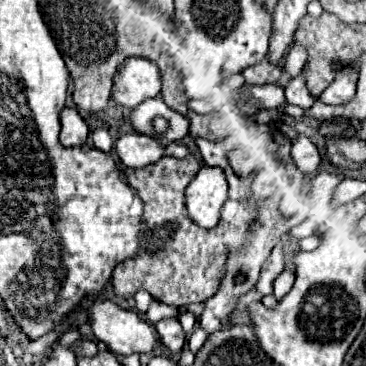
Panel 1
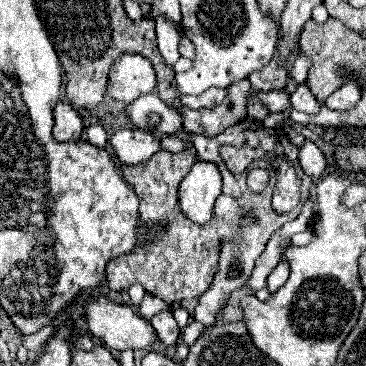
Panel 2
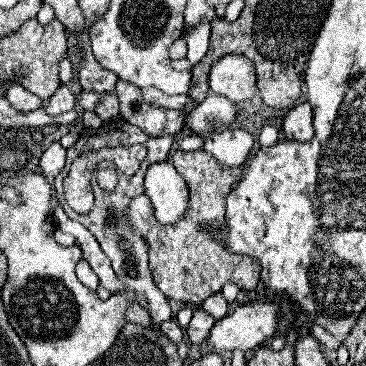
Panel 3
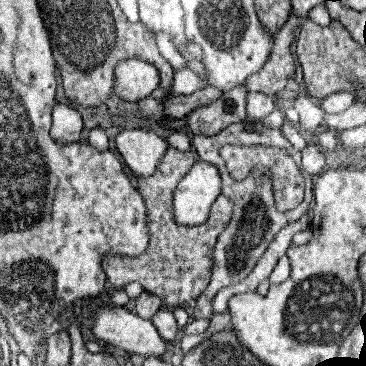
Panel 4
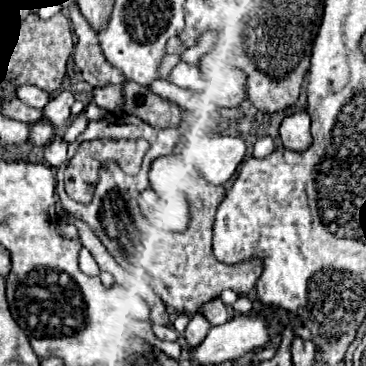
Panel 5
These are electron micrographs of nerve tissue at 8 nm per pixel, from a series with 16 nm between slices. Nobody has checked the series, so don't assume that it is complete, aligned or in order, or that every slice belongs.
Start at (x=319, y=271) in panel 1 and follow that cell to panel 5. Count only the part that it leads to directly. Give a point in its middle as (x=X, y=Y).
(x=70, y=316)

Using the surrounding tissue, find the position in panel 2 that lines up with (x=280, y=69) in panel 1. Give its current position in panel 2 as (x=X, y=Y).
(x=286, y=74)

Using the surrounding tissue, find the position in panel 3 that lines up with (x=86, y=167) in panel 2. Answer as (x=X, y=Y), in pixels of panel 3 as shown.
(x=279, y=167)

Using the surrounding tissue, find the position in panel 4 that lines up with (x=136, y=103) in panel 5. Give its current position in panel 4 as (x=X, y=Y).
(x=232, y=110)

